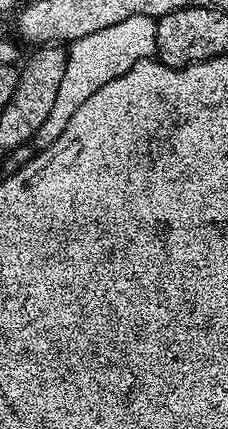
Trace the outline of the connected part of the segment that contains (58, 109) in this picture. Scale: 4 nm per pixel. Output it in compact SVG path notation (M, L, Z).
M128 16L128 20L120 20L120 24L108 24L108 28L100 28L100 32L92 32L92 36L84 36L80 40L69 43L64 64L64 77L60 80L60 88L56 91L56 101L52 104L52 112L48 112L40 132L36 132L33 145L41 148L50 146L68 128L68 120L76 113L76 108L94 95L98 89L104 88L108 80L116 80L116 76L124 76L132 64L142 58L152 58L158 53L156 48L157 21L148 16Z

